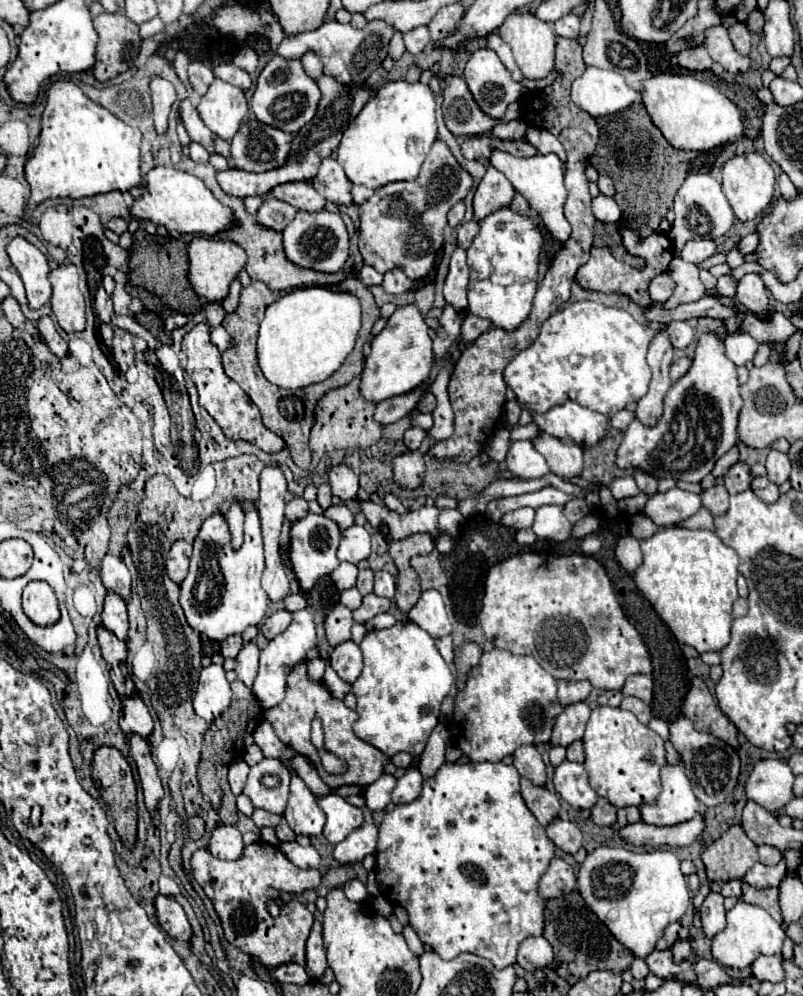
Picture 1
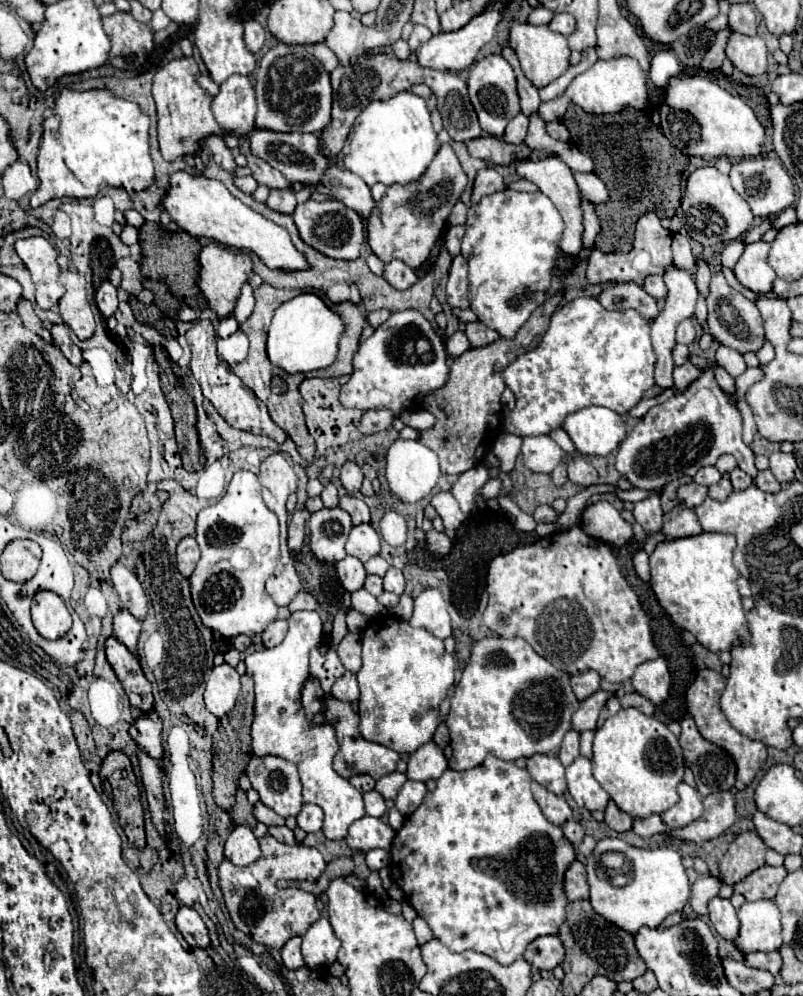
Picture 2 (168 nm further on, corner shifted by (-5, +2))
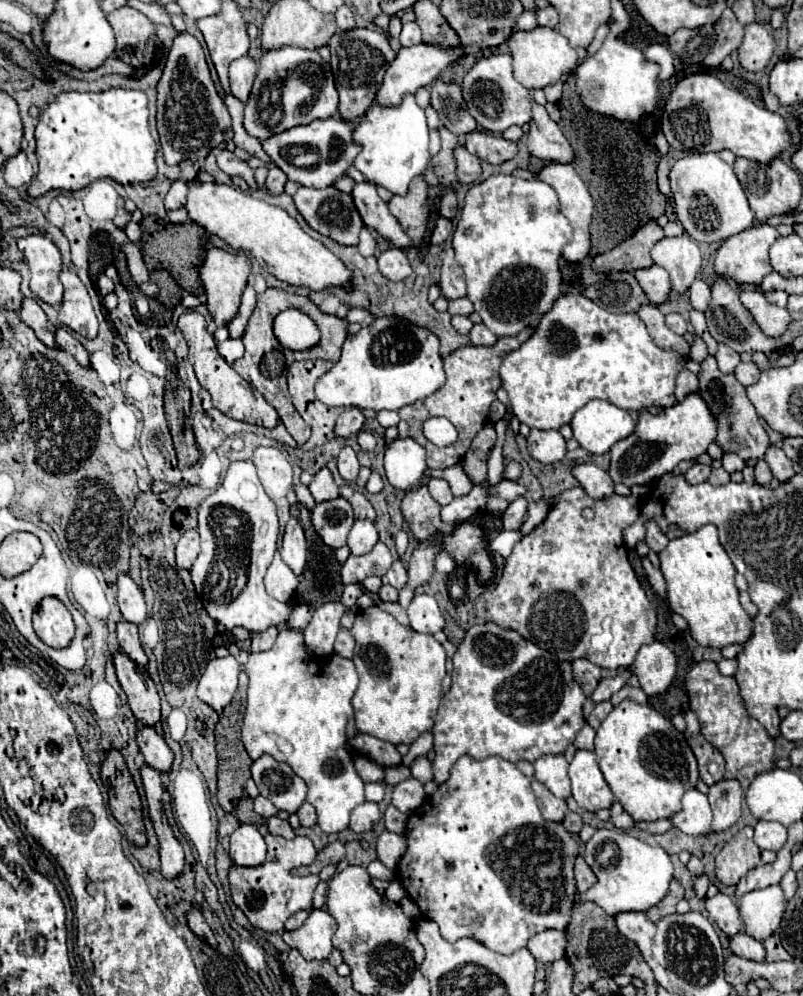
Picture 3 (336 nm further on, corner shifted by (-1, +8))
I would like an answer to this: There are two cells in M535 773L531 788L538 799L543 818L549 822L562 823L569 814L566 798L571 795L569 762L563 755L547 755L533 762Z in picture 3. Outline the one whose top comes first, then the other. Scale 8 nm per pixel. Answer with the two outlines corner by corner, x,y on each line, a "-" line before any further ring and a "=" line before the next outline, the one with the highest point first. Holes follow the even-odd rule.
547,755
533,762
535,773
533,778
544,784
554,796
569,798
571,781
569,780
569,762
563,755
=
536,778
531,779
531,788
538,799
543,818
549,822
562,823
564,817
569,814
569,808
565,799
554,796

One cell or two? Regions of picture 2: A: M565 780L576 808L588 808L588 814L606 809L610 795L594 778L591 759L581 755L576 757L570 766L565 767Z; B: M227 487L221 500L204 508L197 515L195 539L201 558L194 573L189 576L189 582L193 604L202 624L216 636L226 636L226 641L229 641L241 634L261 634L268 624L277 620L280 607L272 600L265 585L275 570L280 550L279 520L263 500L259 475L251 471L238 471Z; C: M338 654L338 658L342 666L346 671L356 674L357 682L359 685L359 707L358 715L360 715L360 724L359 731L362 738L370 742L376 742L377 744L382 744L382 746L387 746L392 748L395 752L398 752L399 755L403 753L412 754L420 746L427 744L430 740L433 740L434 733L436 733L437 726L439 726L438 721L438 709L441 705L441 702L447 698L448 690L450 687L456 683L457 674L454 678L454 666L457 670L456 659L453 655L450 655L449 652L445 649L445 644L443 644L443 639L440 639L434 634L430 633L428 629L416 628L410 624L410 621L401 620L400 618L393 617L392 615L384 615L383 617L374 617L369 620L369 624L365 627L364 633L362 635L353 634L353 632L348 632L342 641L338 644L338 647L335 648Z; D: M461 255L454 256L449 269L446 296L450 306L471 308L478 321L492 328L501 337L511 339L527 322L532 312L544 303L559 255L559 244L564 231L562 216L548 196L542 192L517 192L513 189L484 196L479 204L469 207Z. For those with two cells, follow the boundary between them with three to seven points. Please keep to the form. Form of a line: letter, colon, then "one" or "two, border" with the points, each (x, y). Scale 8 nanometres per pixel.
A: one
B: one
C: two, border (361, 635), (361, 665), (356, 674)
D: two, border (461, 254), (467, 261), (470, 306)

